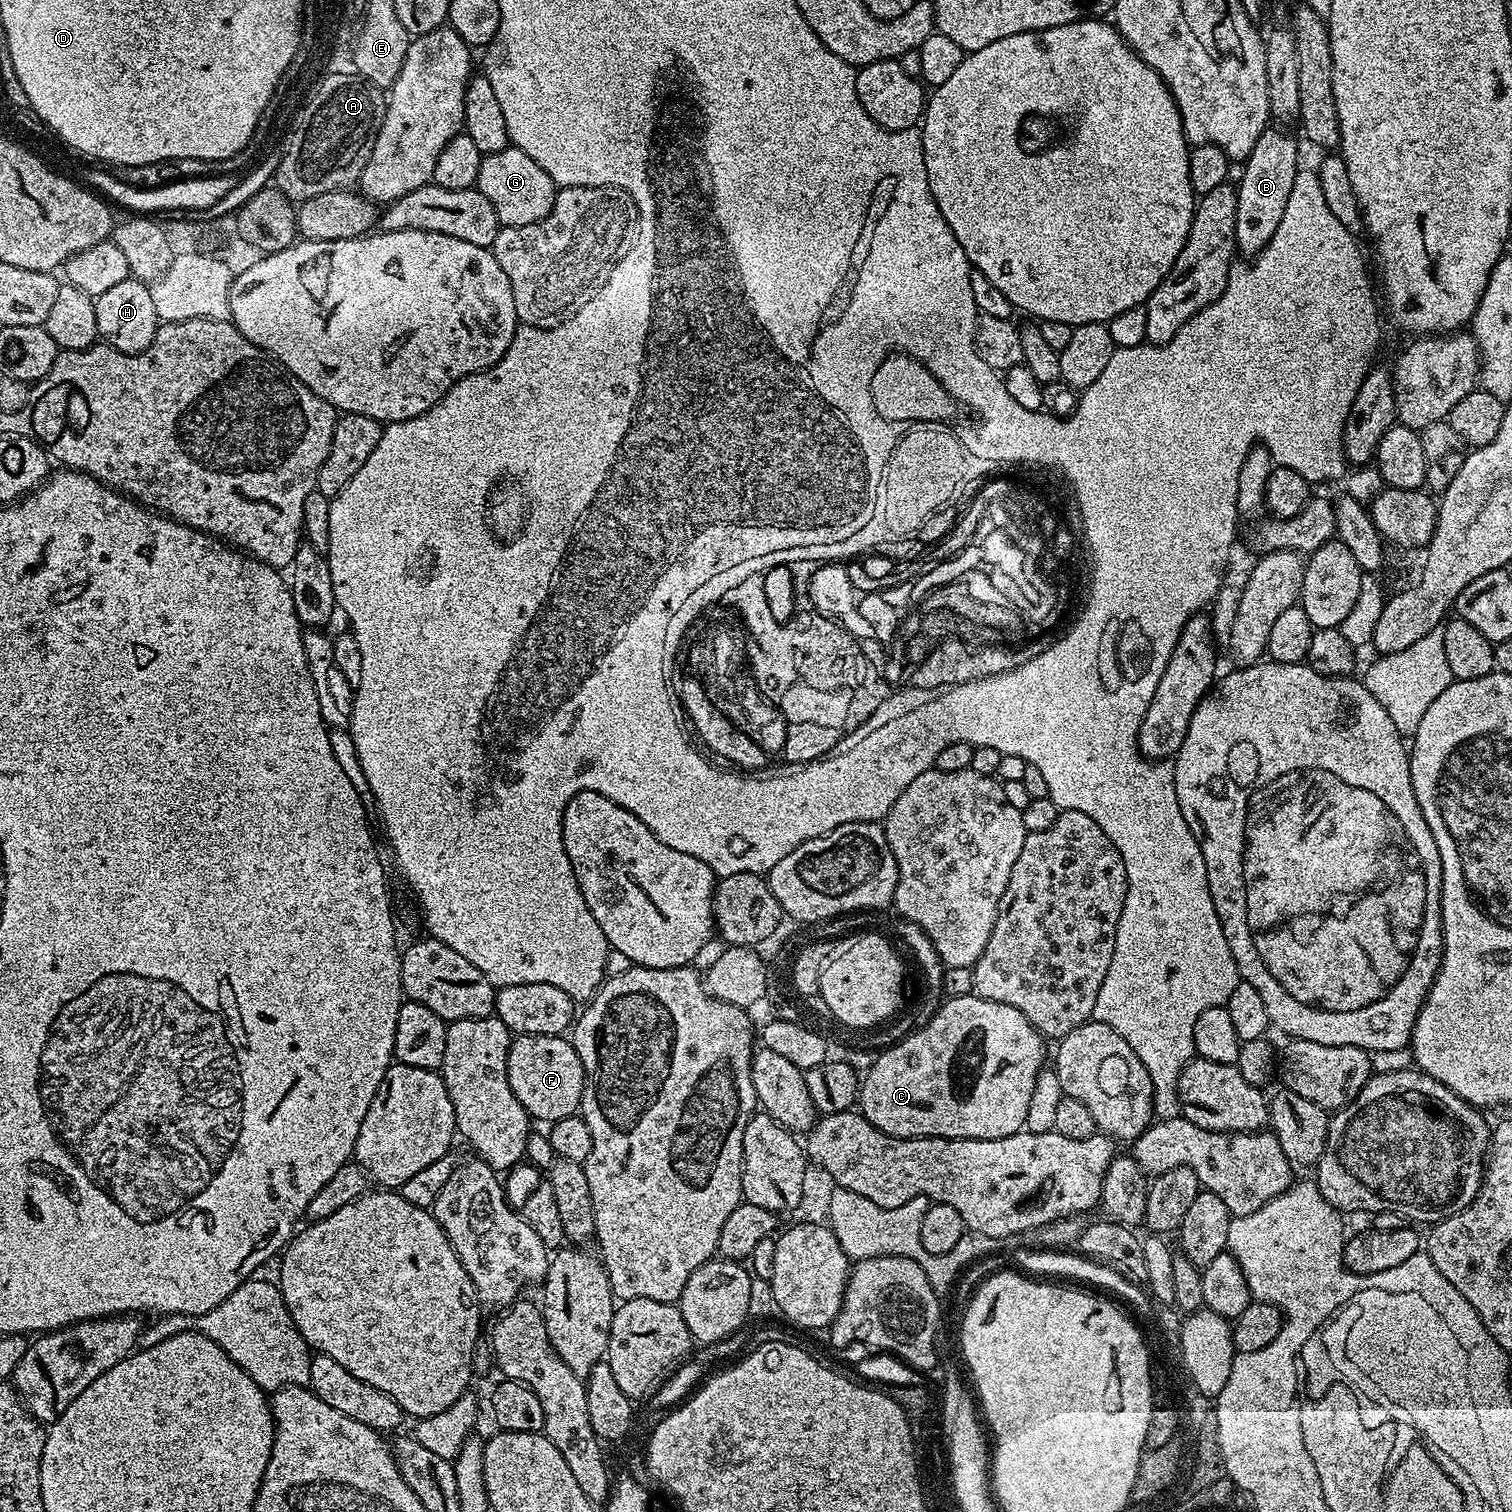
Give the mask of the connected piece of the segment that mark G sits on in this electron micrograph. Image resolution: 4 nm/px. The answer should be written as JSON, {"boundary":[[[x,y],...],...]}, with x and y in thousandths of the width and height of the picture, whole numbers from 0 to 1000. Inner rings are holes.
{"boundary":[[[338,97],[323,103],[318,103],[316,118],[313,124],[319,128],[321,128],[324,136],[327,136],[327,142],[329,142],[329,147],[335,151],[351,149],[353,147],[361,144],[361,142],[364,142],[364,139],[366,136],[369,126],[369,122],[364,118],[364,115],[361,115],[361,112],[358,112],[358,110],[356,110],[356,107],[353,107],[353,104],[351,104],[351,102]]]}

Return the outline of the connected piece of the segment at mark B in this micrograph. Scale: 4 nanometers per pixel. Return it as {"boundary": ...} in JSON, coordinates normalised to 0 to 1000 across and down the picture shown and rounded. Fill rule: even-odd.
{"boundary":[[[839,83],[837,85],[835,89],[829,94],[829,99],[827,99],[825,106],[822,106],[821,111],[823,111],[823,114],[820,116],[820,122],[817,122],[817,130],[819,131],[819,142],[816,144],[816,157],[817,158],[817,166],[821,170],[828,171],[830,170],[831,167],[834,167],[835,165],[839,162],[840,157],[843,157],[843,152],[845,152],[845,147],[848,147],[848,142],[851,142],[851,134],[853,134],[853,126],[856,123],[856,118],[858,113],[858,109],[860,103],[857,101],[857,93],[852,87],[849,87],[849,84],[847,83]]]}

